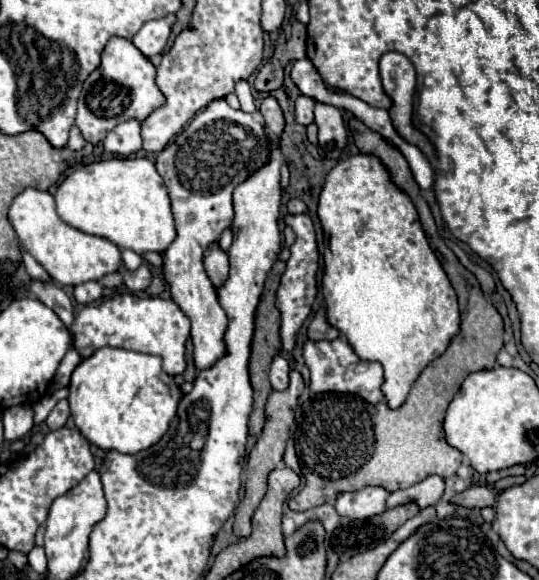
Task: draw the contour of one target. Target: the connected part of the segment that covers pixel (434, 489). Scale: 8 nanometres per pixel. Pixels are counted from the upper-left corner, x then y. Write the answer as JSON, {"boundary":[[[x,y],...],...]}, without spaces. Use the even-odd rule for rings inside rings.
{"boundary":[[[431,475],[427,479],[423,479],[421,483],[415,483],[407,489],[399,489],[399,491],[393,491],[389,497],[387,497],[387,509],[393,509],[393,507],[399,507],[399,505],[405,505],[409,501],[415,501],[419,505],[419,509],[425,509],[425,507],[433,507],[437,505],[437,501],[441,499],[443,495],[443,479],[437,477],[437,475]]]}

